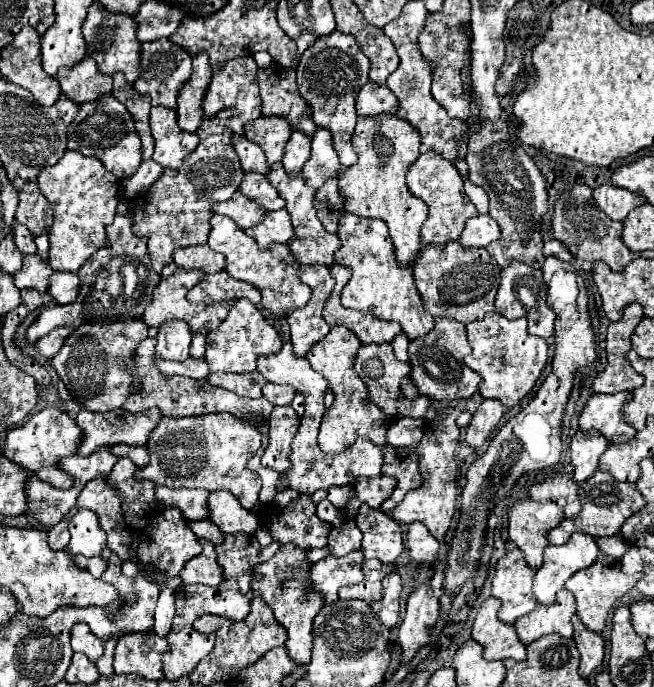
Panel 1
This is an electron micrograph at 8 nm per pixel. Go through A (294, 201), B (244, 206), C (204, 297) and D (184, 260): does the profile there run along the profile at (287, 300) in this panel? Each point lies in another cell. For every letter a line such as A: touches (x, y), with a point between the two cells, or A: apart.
A: touches (293, 254)
B: touches (231, 219)
C: touches (246, 281)
D: touches (218, 252)

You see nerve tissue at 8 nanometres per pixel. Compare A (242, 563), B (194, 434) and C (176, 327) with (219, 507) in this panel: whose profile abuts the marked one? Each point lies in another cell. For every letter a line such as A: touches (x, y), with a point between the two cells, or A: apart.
A: touches (239, 532)
B: touches (233, 496)
C: apart

